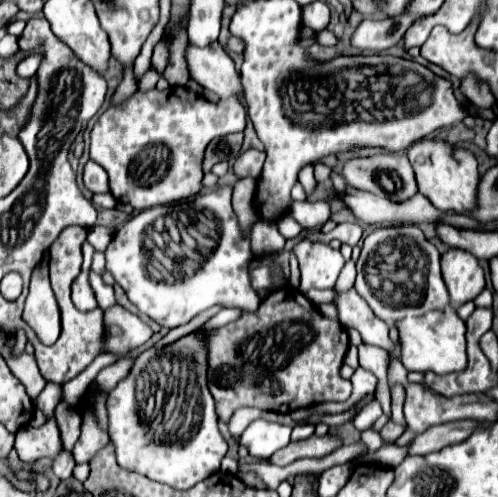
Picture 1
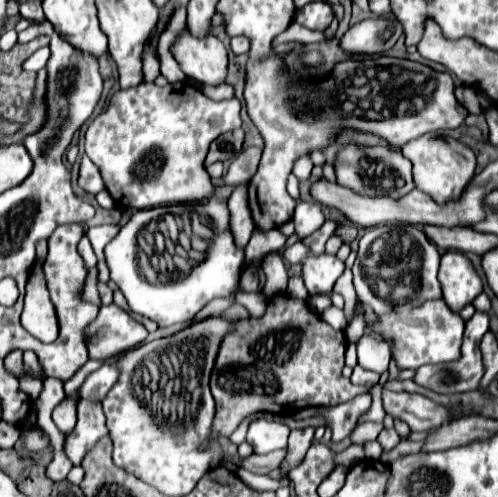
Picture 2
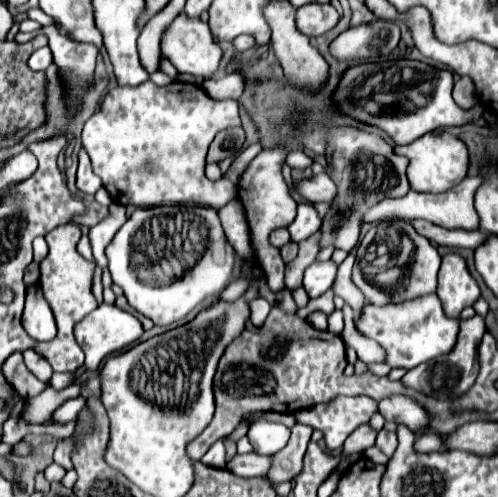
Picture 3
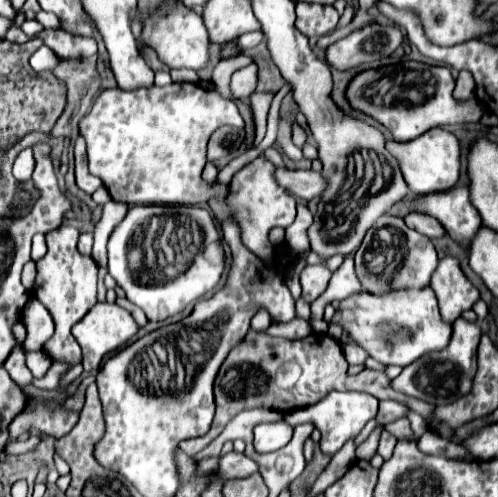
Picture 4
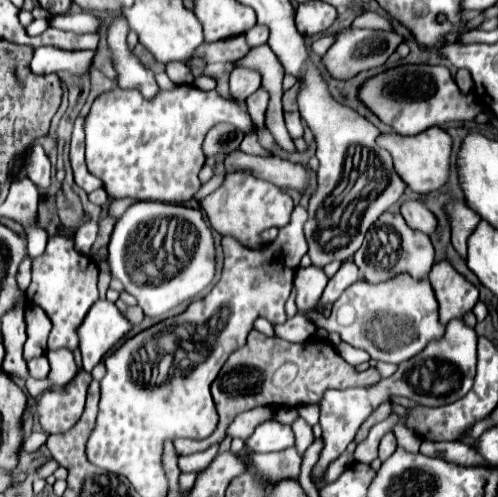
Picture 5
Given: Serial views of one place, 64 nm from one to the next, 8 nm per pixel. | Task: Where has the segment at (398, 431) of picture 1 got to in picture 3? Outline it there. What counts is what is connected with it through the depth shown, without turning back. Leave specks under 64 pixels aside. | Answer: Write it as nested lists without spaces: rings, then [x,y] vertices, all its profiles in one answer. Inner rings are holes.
[[[380,430],[378,432],[378,438],[376,438],[376,446],[390,458],[398,446],[398,440],[396,440],[396,434],[394,432],[388,432],[388,430]]]

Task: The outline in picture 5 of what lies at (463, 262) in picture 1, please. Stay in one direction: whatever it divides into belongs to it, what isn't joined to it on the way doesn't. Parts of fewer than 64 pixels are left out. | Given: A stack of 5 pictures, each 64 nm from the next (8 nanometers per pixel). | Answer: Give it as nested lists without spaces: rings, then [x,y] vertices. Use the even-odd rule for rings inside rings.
[[[448,260],[434,264],[428,280],[438,300],[438,316],[442,324],[472,312],[474,304],[478,302],[478,288],[458,274]]]

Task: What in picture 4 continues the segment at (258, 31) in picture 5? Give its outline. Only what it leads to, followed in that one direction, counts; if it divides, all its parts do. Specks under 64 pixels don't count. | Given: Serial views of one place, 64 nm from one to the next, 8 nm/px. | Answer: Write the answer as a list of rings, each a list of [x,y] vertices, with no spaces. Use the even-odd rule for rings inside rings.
[[[246,32],[246,34],[242,34],[236,42],[238,42],[238,46],[240,46],[242,50],[250,50],[250,48],[258,46],[262,40],[264,40],[264,34],[262,34],[262,32]]]

